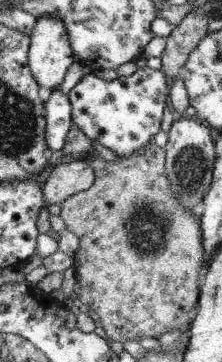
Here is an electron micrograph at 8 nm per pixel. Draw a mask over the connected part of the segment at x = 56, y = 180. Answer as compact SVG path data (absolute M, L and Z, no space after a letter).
M86 158L61 162L52 169L41 189L45 199L44 211L50 205L59 206L74 193L85 191L93 180L94 175Z

